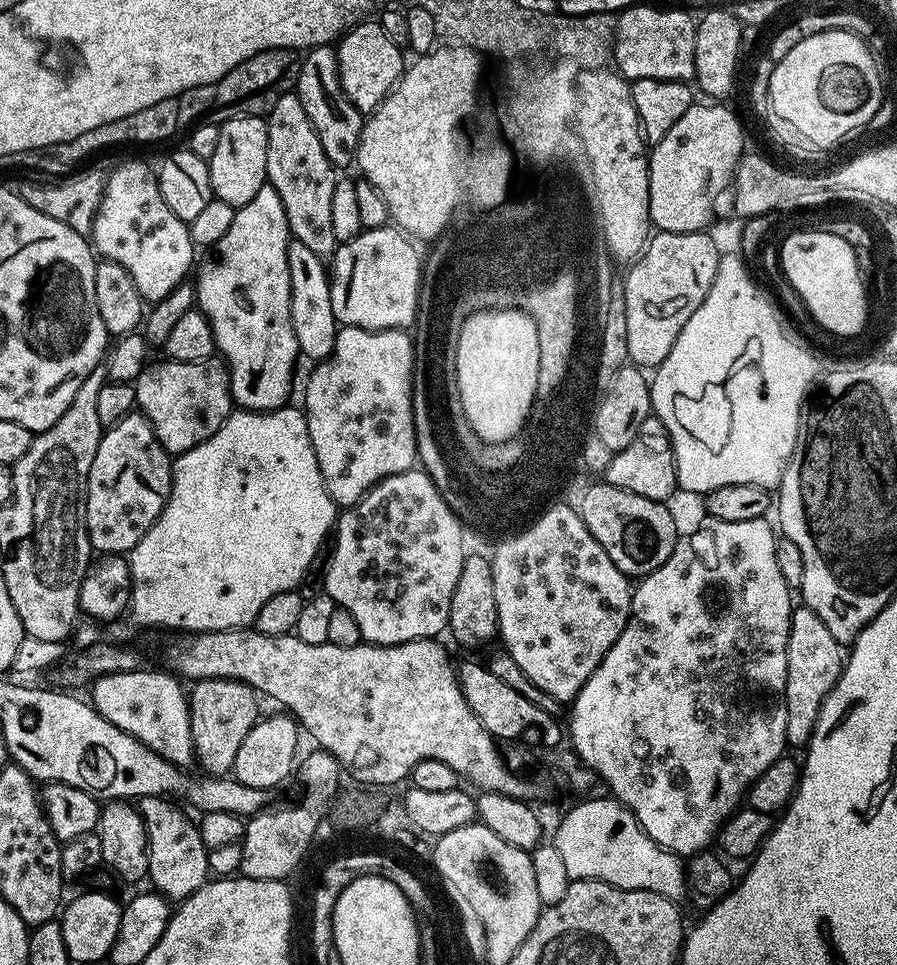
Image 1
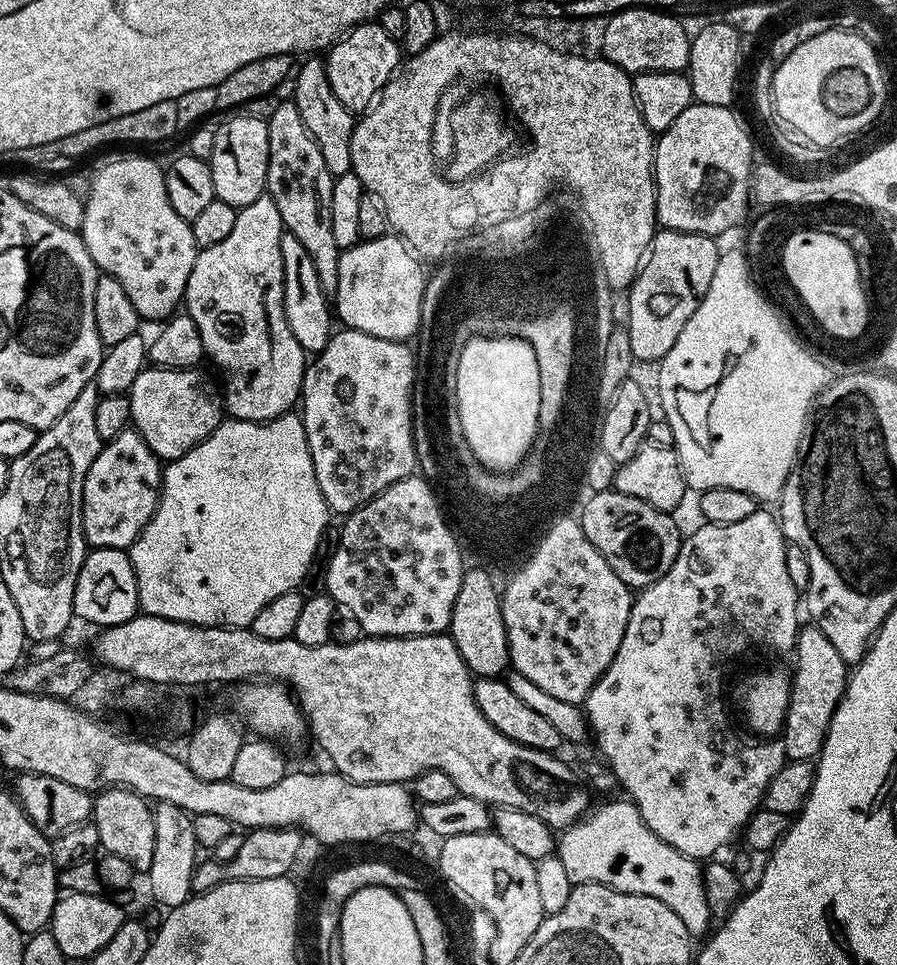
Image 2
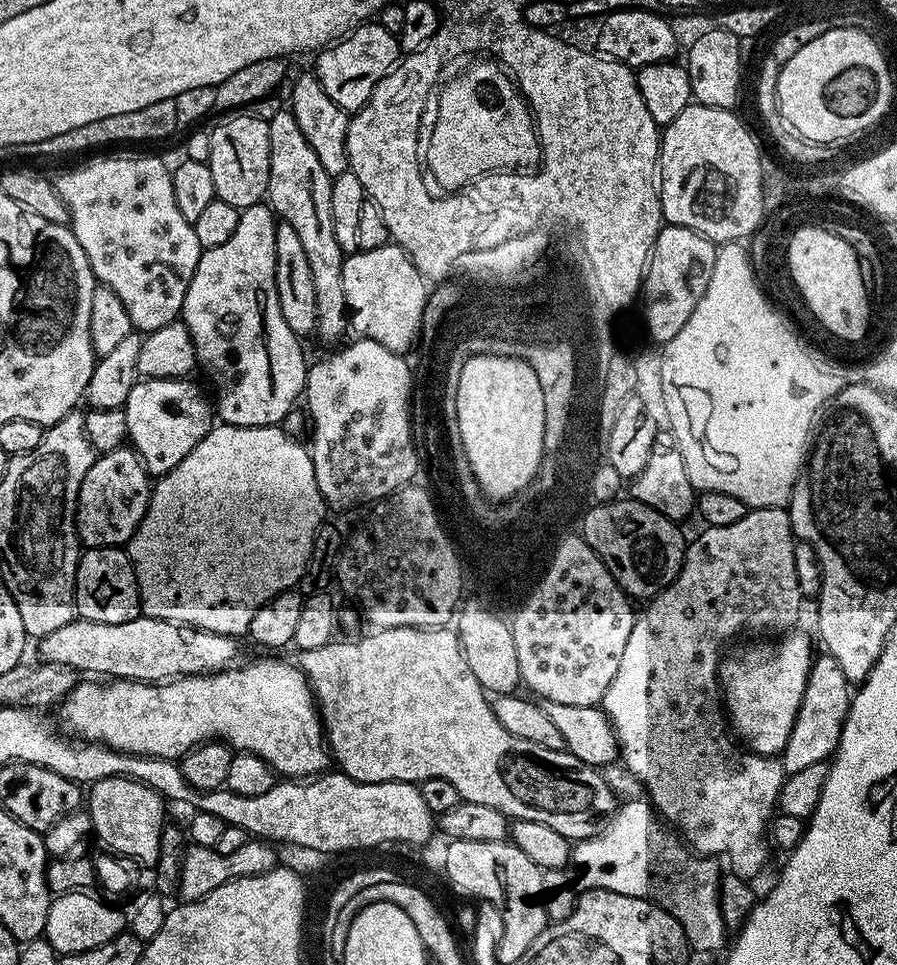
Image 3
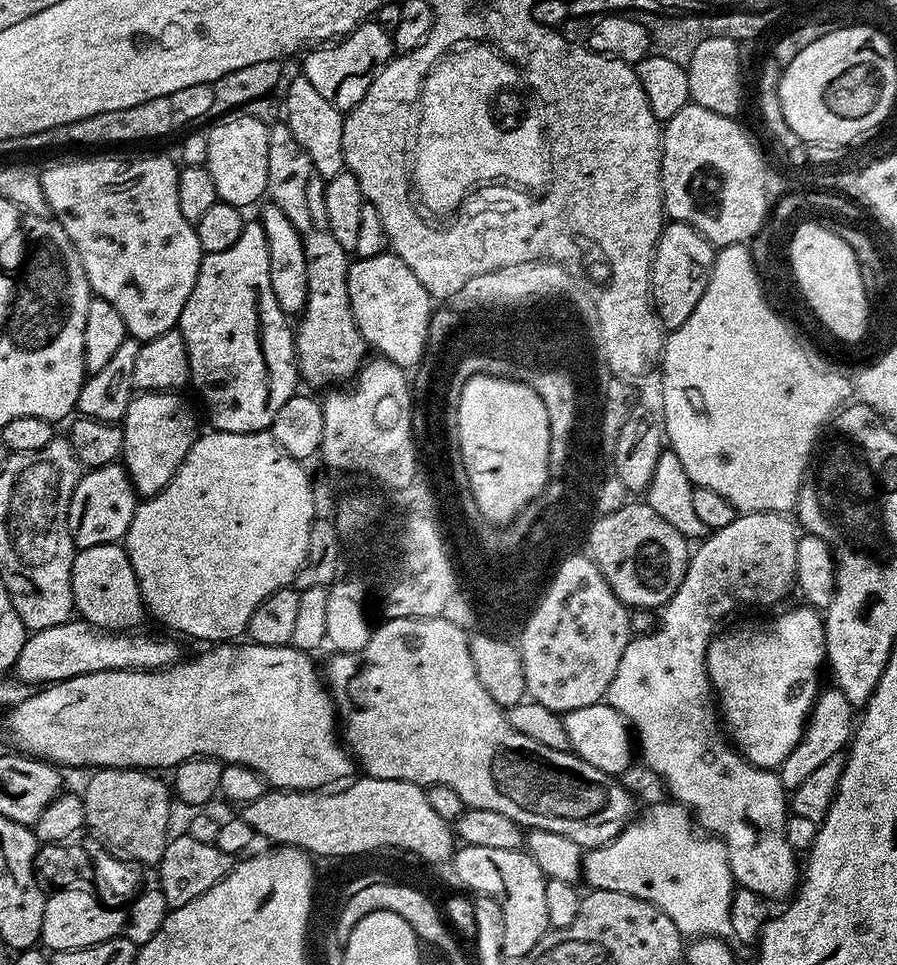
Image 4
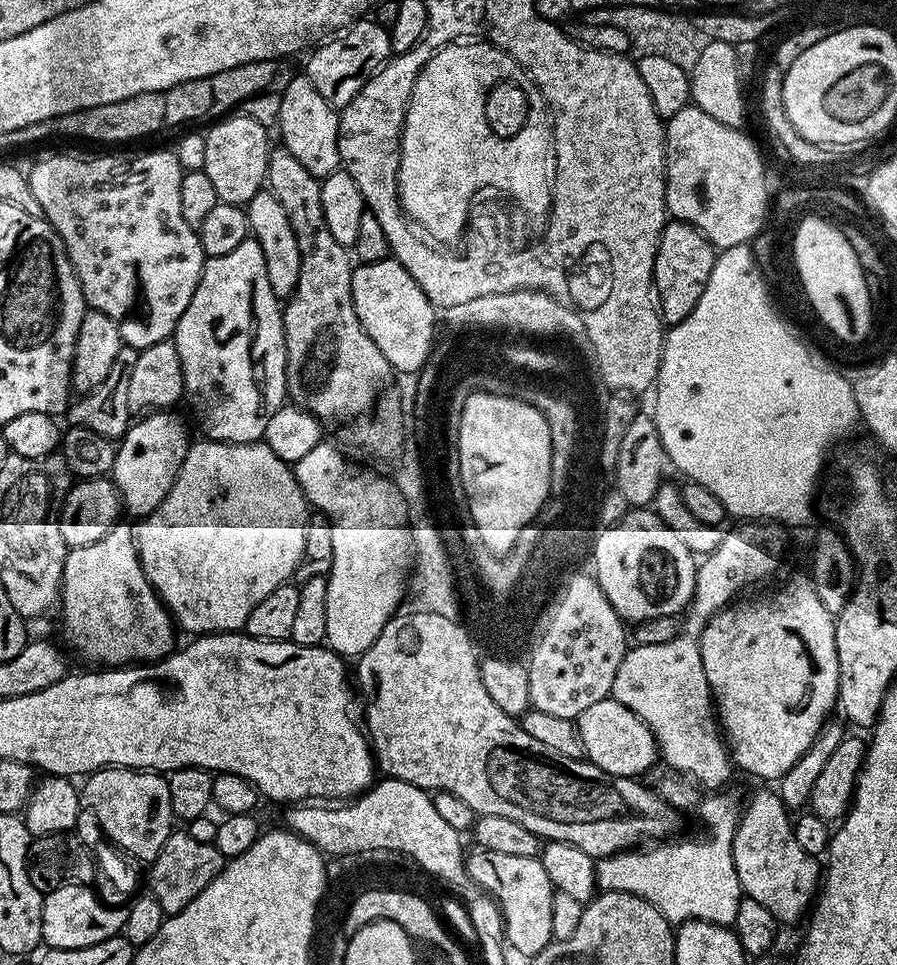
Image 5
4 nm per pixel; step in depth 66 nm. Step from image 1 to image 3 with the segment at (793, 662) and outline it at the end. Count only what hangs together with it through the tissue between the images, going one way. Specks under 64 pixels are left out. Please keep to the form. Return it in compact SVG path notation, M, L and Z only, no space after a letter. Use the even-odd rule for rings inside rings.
M817 655L812 662L806 690L802 694L794 726L790 730L790 738L782 753L785 773L798 774L798 770L825 763L835 753L836 747L840 744L842 726L852 704L852 697L850 682L846 674L842 674L842 666L838 666L838 662L834 662L832 656Z

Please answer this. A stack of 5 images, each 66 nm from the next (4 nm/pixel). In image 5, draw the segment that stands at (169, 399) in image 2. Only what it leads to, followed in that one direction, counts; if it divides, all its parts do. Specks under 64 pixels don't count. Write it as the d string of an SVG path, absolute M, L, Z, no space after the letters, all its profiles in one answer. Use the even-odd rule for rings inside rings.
M153 410L133 419L129 423L128 433L116 444L110 479L127 515L129 512L135 518L143 518L162 506L166 494L170 494L178 478L178 470L182 470L190 437L187 426L176 420L174 413L172 410Z

